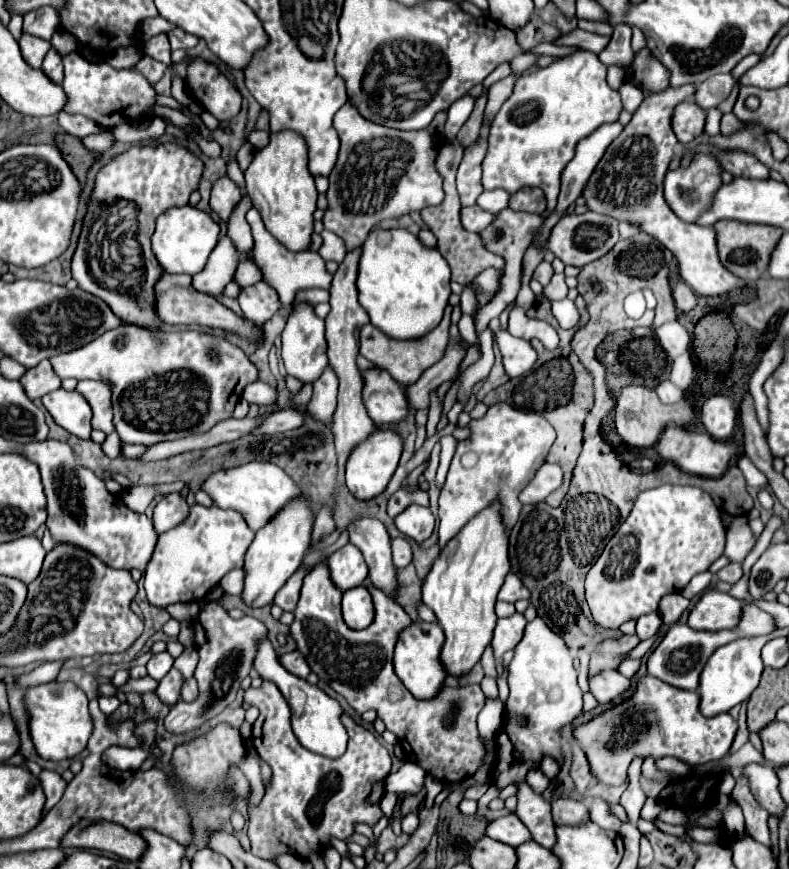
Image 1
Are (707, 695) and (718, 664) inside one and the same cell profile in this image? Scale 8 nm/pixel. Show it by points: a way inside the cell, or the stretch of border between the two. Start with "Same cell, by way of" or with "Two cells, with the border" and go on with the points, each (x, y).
Same cell, by way of (714, 679)

